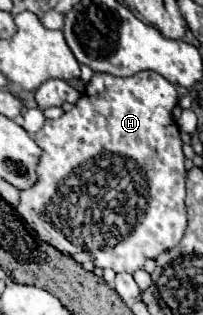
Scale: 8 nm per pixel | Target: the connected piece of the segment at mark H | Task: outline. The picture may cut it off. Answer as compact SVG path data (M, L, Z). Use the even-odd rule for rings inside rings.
M140 71L132 77L114 77L108 73L94 73L90 83L86 85L84 95L78 99L78 103L74 105L72 111L64 113L58 119L48 119L46 125L32 135L32 139L36 141L38 147L42 147L42 157L40 163L36 167L38 173L38 181L34 187L26 189L20 193L20 205L18 205L18 213L24 217L24 221L38 233L38 237L42 241L46 241L48 245L56 247L58 251L62 251L64 255L70 255L74 261L78 263L94 263L94 267L98 269L112 269L116 273L134 273L138 269L144 267L146 259L154 259L158 257L162 251L168 251L172 247L176 247L186 231L186 207L184 207L184 197L186 197L186 169L184 169L184 153L182 153L182 139L180 139L180 129L172 117L172 109L178 103L178 93L176 87L166 81L162 75L154 73L154 71Z

